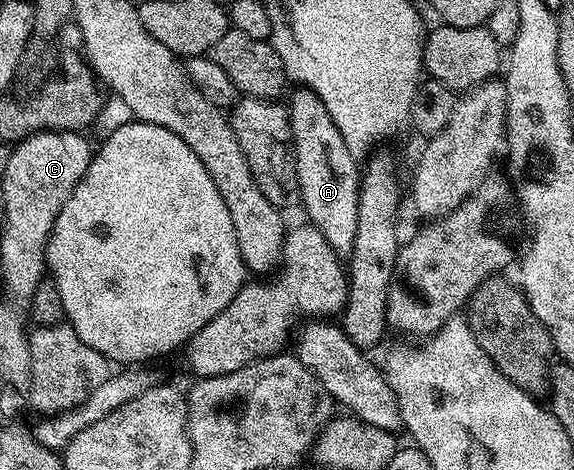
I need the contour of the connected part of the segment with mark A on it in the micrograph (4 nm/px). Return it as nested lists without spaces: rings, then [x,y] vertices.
[[[303,88],[293,89],[292,99],[287,99],[286,105],[292,128],[292,149],[296,151],[296,171],[300,185],[299,205],[304,206],[308,213],[307,221],[326,236],[326,244],[334,248],[341,256],[351,255],[354,248],[354,236],[358,232],[358,200],[360,199],[361,167],[358,159],[346,148],[346,140],[342,140],[342,132],[338,132],[338,124],[330,120],[330,112],[326,112],[326,104],[318,100],[313,90]]]

